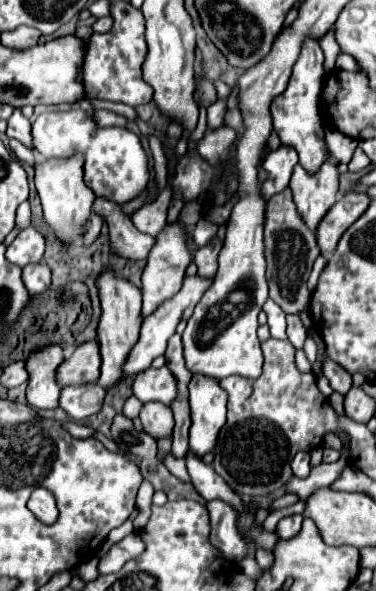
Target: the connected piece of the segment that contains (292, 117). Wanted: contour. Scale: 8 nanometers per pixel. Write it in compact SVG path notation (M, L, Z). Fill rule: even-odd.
M307 38L301 50L299 60L293 66L293 74L285 92L271 102L273 128L277 130L281 144L293 146L299 154L299 162L307 172L317 172L325 160L325 134L323 134L323 116L319 116L319 92L323 90L323 52L317 40Z

